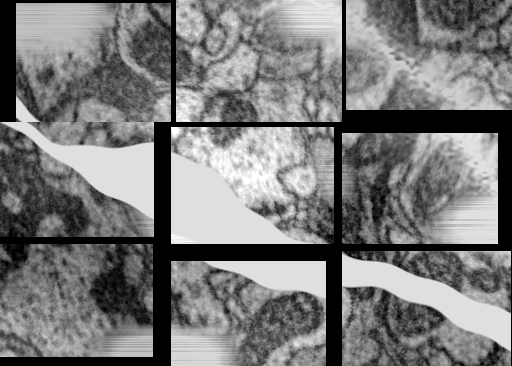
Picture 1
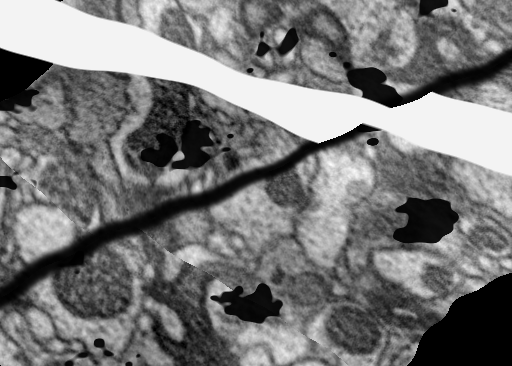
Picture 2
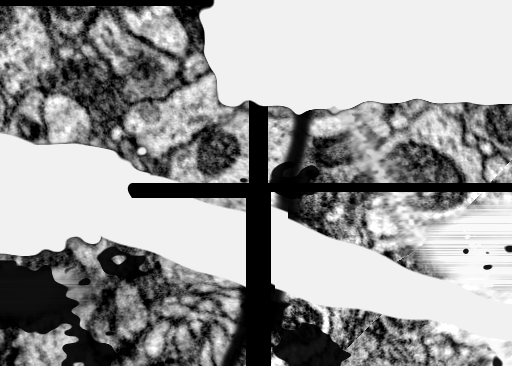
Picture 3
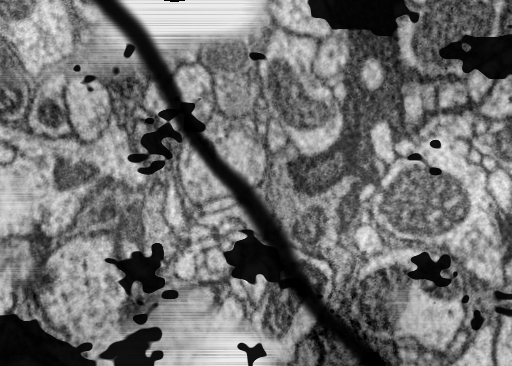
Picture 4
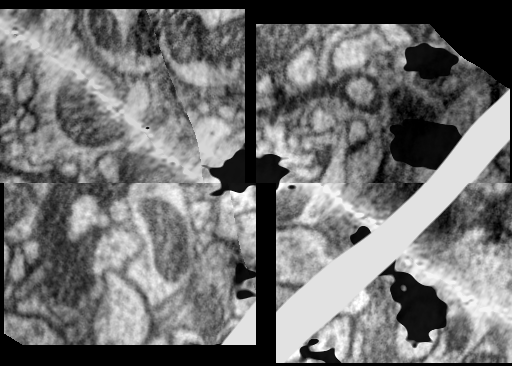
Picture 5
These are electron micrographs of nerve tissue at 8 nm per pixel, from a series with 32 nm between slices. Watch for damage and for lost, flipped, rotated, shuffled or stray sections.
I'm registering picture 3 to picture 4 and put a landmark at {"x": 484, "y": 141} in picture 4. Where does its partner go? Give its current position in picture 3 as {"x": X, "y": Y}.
{"x": 477, "y": 121}

